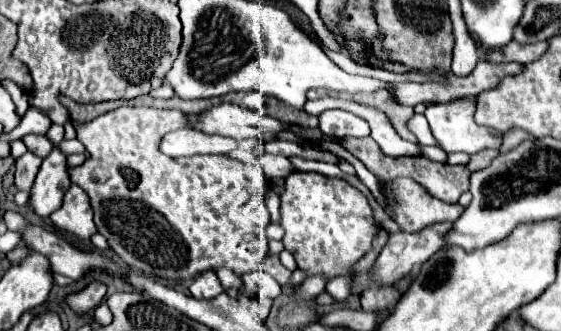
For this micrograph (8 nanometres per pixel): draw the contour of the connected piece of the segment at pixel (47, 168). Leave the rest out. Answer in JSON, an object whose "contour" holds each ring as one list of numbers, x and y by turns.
{"contour":[[53,147,49,157,43,159,35,187,31,189,31,207,39,217,51,215,51,211,59,209,59,203,63,201,63,191,71,185,69,179,69,163,67,155,59,149]]}

